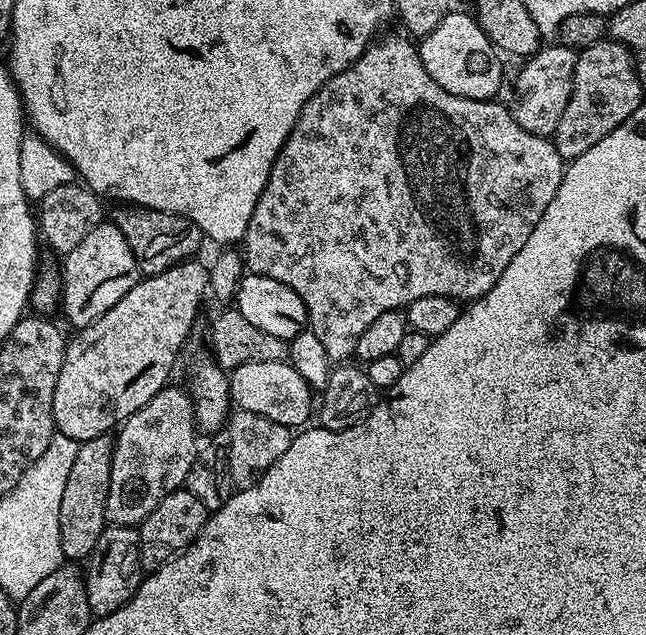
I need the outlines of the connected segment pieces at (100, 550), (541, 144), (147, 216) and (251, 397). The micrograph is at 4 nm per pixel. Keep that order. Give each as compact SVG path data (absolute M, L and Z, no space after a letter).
M109 523L102 530L92 555L86 561L86 571L83 573L86 586L86 598L90 602L93 617L108 616L118 610L138 590L142 579L140 566L140 530L131 524Z
M399 35L388 36L385 40L380 38L369 44L364 49L364 53L349 68L334 74L334 78L330 78L304 103L302 114L298 114L298 122L294 122L294 130L290 130L290 134L274 162L274 166L270 170L270 178L266 178L266 186L254 206L254 214L250 218L248 232L244 235L242 241L242 255L248 272L256 272L259 276L269 276L278 282L286 282L286 286L290 286L290 290L294 290L294 294L298 294L298 298L302 298L302 302L306 302L308 328L314 334L318 334L318 342L322 342L322 347L326 349L328 359L333 362L347 361L355 353L359 336L366 331L366 326L370 326L370 322L374 322L374 318L378 318L378 314L386 314L387 312L403 309L414 302L415 299L425 298L427 295L448 296L457 302L471 302L482 294L489 292L494 286L494 282L498 282L498 278L502 278L502 270L506 270L506 266L510 266L514 254L518 254L518 250L522 250L522 246L526 246L526 238L530 238L530 234L534 234L534 226L538 226L538 222L542 218L546 206L550 206L554 194L558 194L558 186L564 177L566 161L558 154L555 143L549 137L535 136L526 130L522 130L522 126L518 126L518 122L514 122L511 111L505 105L503 108L502 105L496 104L497 101L495 99L467 100L461 96L450 94L442 86L438 86L438 82L434 82L434 78L430 78L430 74L426 74L426 66L420 60L419 47L407 35Z
M120 206L114 216L114 223L118 230L122 230L122 238L130 242L130 250L134 254L136 264L140 267L144 276L162 274L168 268L182 263L183 260L191 260L197 255L200 248L202 234L190 218L170 214L153 208L138 208L135 206Z
M288 360L246 362L246 366L231 369L228 395L239 411L262 414L262 418L270 418L270 422L278 422L293 430L303 429L311 421L308 419L314 416L314 390Z

